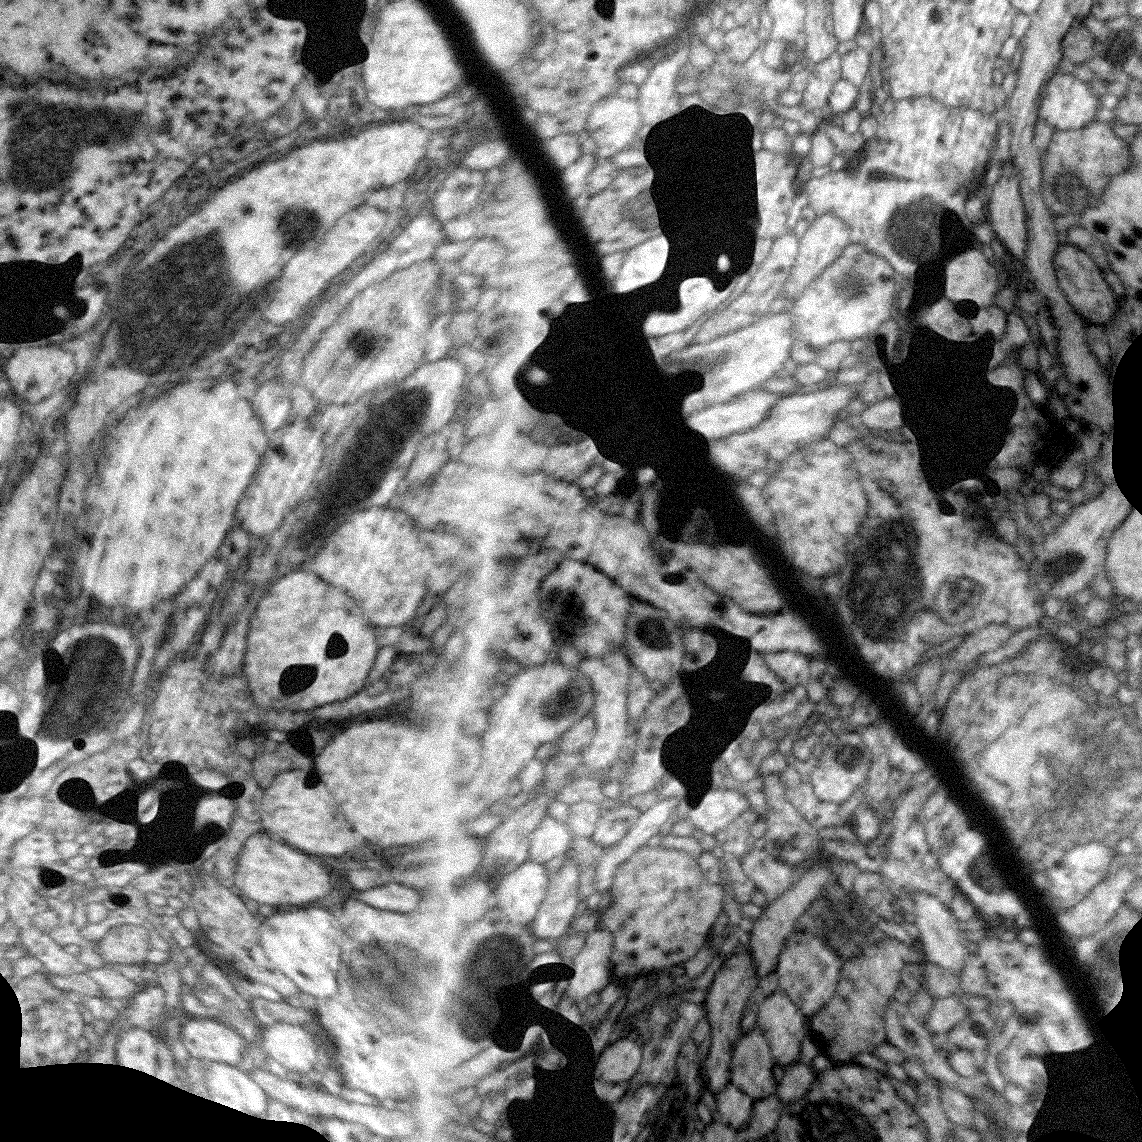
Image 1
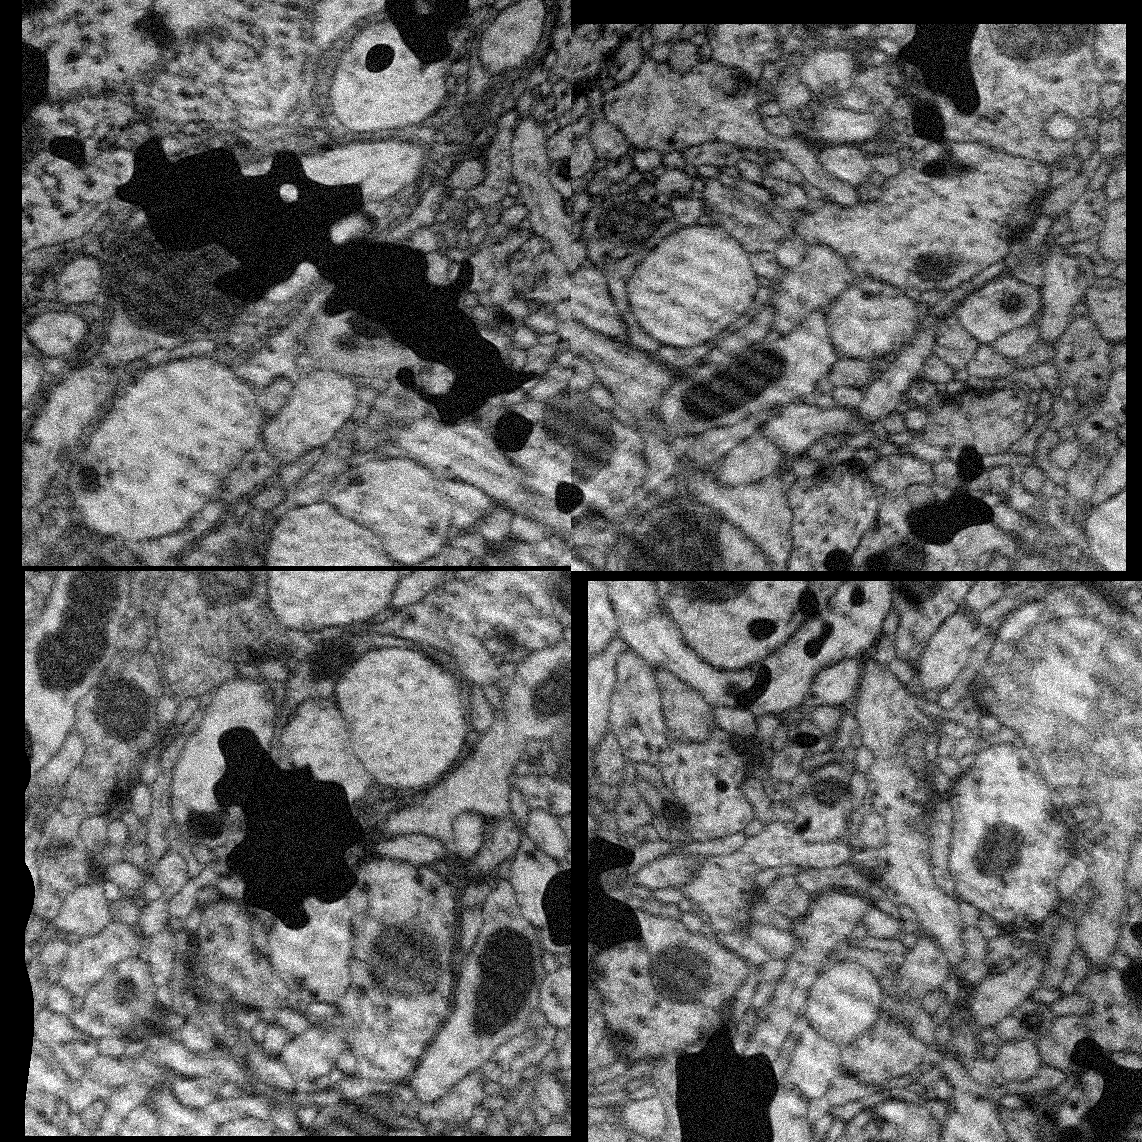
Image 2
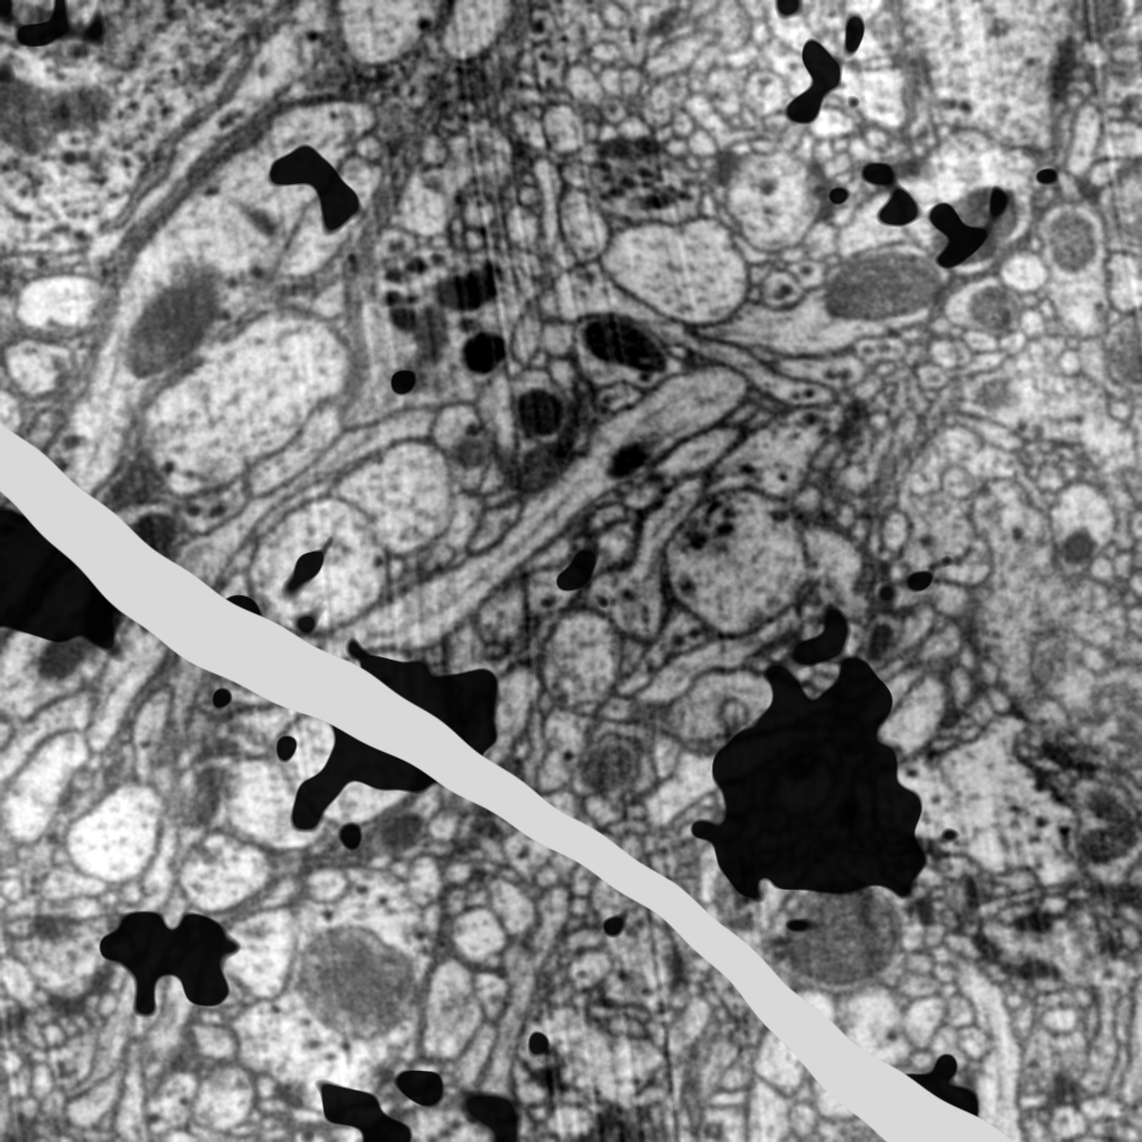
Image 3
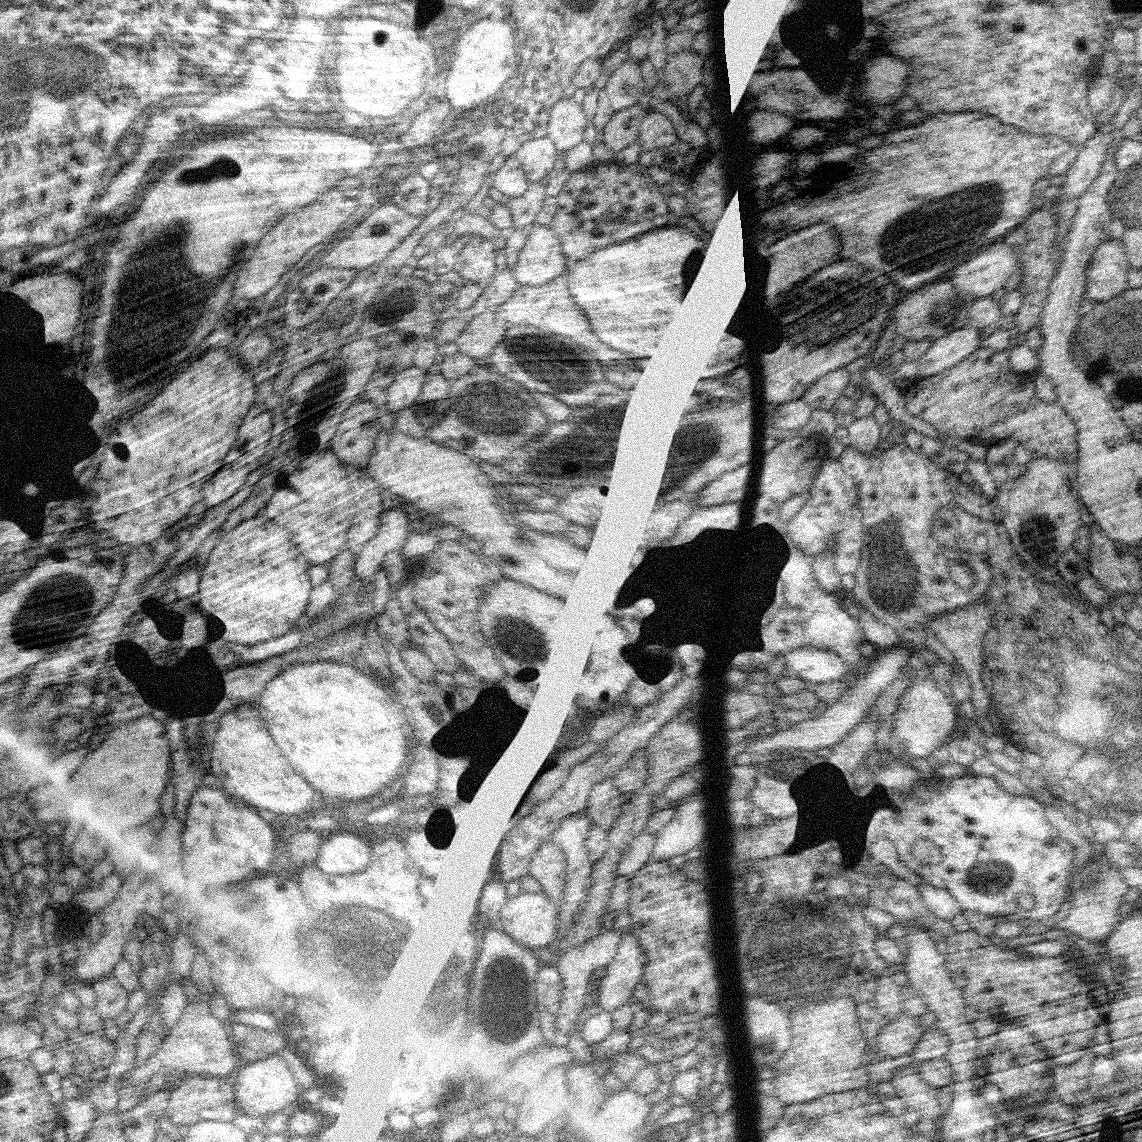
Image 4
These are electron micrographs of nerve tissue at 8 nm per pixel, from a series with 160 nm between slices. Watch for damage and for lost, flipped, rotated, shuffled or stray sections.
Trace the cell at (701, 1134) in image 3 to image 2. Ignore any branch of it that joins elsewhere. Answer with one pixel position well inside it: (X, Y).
(782, 1131)

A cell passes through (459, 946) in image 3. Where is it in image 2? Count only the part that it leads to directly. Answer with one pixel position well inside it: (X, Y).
(538, 881)

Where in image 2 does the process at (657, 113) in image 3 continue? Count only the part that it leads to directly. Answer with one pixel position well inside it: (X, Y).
(613, 172)

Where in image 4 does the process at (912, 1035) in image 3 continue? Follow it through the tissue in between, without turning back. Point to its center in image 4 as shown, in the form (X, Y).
(899, 1037)

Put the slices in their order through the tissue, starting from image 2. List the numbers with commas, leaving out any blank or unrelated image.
2, 1, 4, 3

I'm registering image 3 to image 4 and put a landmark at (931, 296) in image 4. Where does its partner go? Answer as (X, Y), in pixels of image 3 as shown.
(976, 291)

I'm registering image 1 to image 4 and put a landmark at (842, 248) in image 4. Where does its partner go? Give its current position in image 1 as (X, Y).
(863, 226)

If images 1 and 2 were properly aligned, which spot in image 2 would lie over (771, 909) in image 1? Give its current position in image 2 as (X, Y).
(784, 965)

